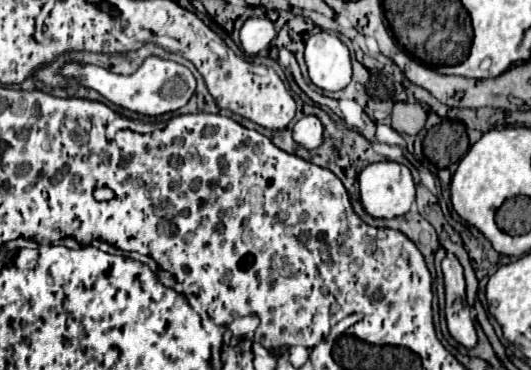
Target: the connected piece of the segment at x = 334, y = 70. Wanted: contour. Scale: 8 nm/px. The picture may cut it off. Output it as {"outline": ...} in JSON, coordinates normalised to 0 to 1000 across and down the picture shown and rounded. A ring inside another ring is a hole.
{"outline":[[[616,84],[574,116],[574,176],[586,224],[608,246],[642,246],[661,219],[661,154],[650,116]]]}

